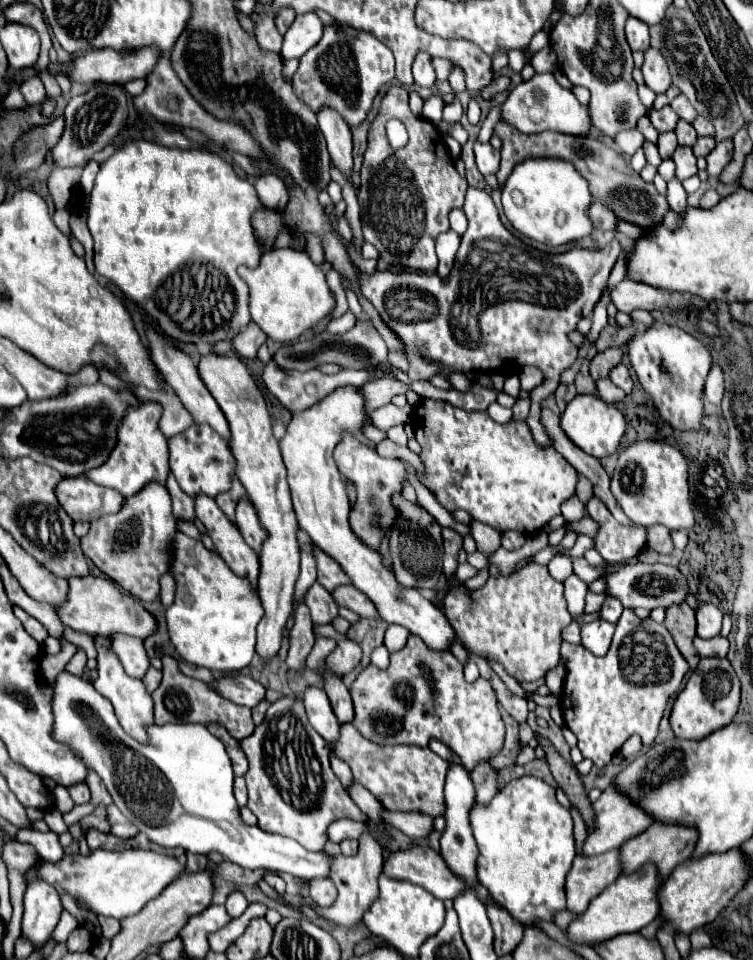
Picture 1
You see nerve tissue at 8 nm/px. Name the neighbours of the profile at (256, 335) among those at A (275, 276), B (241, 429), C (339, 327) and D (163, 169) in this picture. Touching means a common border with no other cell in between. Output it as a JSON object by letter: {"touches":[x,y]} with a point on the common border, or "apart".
{"A":{"touches":[260,328]},"B":{"touches":[239,357]},"C":"apart","D":{"touches":[240,331]}}

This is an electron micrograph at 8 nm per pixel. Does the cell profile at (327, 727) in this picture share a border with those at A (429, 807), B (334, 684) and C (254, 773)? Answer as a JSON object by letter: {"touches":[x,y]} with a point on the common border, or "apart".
{"A":{"touches":[338,738]},"B":{"touches":[331,707]},"C":{"touches":[312,726]}}

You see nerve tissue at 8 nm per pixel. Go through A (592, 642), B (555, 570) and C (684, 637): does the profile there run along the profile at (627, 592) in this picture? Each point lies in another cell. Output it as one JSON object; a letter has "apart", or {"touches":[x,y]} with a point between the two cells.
{"A":"apart","B":"apart","C":{"touches":[675,603]}}

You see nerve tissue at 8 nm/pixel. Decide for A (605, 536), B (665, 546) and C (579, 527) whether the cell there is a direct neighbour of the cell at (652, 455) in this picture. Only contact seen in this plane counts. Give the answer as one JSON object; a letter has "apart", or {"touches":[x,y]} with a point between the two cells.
{"A":{"touches":[638,524]},"B":{"touches":[660,525]},"C":"apart"}

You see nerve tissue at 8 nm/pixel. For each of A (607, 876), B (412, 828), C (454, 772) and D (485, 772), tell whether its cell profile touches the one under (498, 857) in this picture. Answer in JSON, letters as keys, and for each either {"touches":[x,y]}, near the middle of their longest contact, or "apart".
{"A":{"touches":[565,881]},"B":"apart","C":{"touches":[474,841]},"D":{"touches":[489,801]}}

